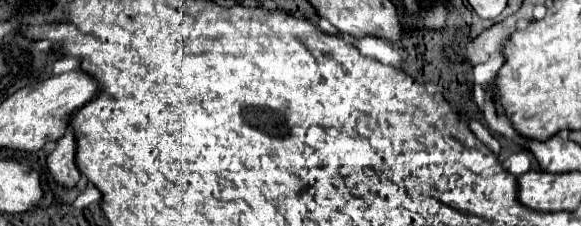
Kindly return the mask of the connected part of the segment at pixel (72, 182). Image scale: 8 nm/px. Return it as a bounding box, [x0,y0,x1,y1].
[46,131,80,189]

